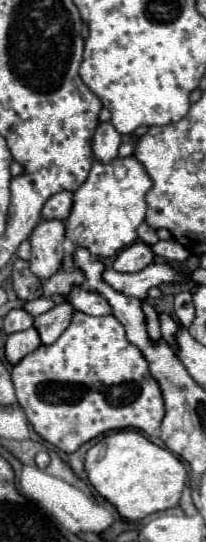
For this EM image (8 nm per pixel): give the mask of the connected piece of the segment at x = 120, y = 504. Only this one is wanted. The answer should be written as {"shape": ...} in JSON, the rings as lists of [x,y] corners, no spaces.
{"shape":[[[133,428],[111,432],[93,444],[85,456],[85,468],[95,490],[129,520],[177,506],[187,482],[185,464],[171,450],[153,444]]]}

